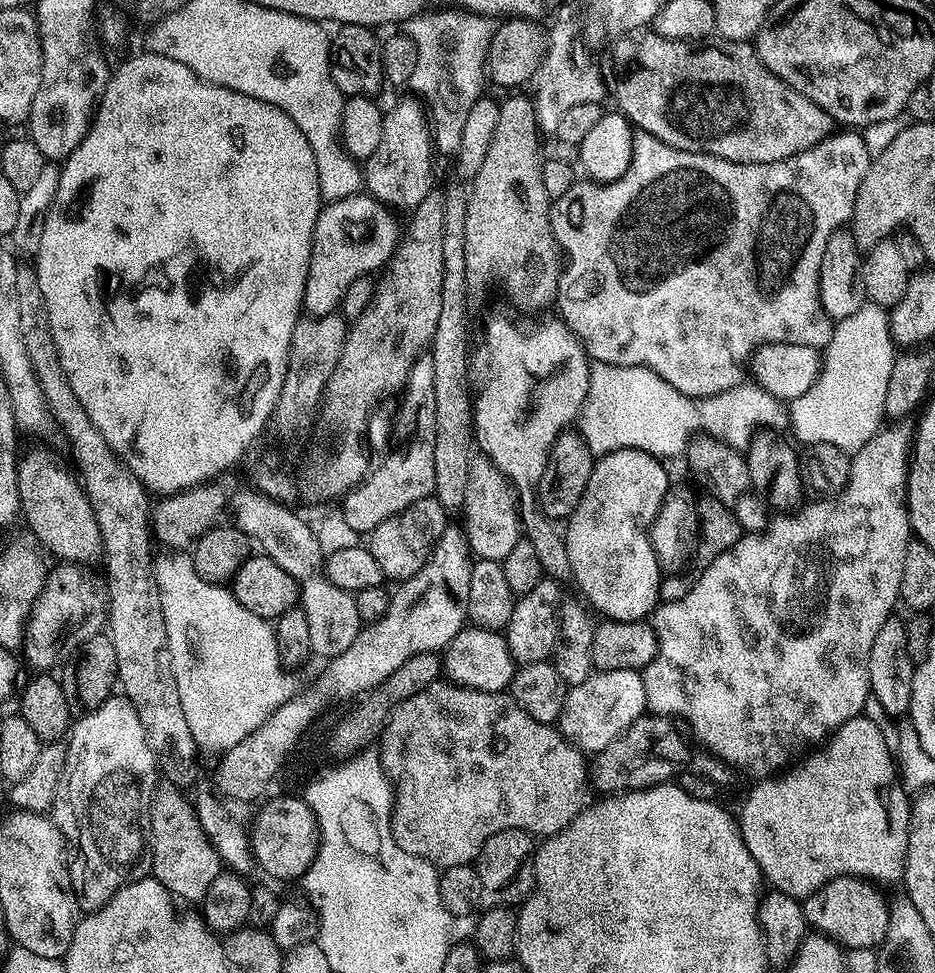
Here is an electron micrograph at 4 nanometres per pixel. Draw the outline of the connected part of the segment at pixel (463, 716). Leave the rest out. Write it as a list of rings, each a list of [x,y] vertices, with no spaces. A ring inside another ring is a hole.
[[[444,678],[435,680],[430,686],[418,690],[418,694],[399,701],[391,709],[385,726],[381,731],[381,738],[378,755],[383,764],[383,770],[387,775],[392,772],[396,774],[396,777],[391,780],[393,783],[392,837],[395,840],[395,844],[400,849],[406,851],[406,853],[413,854],[414,857],[420,857],[424,861],[429,861],[442,870],[450,866],[473,863],[476,857],[479,856],[482,846],[485,845],[486,839],[493,837],[494,834],[498,834],[502,830],[522,829],[536,838],[547,838],[558,834],[566,826],[570,826],[573,818],[583,808],[593,803],[594,800],[594,795],[592,796],[594,788],[590,783],[590,764],[586,759],[585,753],[566,740],[559,727],[543,724],[542,722],[534,722],[534,718],[530,718],[530,714],[526,714],[526,710],[519,708],[512,701],[511,695],[504,692],[479,692],[473,688],[463,688],[461,684],[451,683]],[[476,756],[480,758],[480,762],[482,762],[480,766],[482,768],[484,768],[486,762],[490,762],[490,766],[494,762],[496,770],[492,770],[488,778],[480,776],[476,780]]]

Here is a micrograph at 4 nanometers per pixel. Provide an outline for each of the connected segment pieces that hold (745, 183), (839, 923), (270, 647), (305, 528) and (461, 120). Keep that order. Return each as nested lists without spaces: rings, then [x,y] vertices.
[[[836,130],[810,150],[802,150],[785,160],[739,164],[708,152],[678,150],[654,138],[654,134],[637,131],[632,138],[632,161],[622,178],[609,184],[597,183],[593,192],[573,190],[551,201],[552,236],[560,250],[566,253],[566,267],[560,273],[554,301],[555,307],[560,307],[559,319],[580,339],[580,345],[595,363],[617,364],[619,368],[649,368],[684,396],[713,396],[745,383],[746,365],[752,353],[763,344],[797,344],[821,350],[827,348],[834,324],[828,319],[820,301],[818,274],[822,266],[822,254],[826,254],[826,242],[830,242],[830,236],[841,231],[851,221],[858,186],[862,186],[862,178],[866,178],[870,151],[867,142],[860,136],[863,135],[856,130]]]
[[[839,876],[826,882],[814,894],[803,897],[804,917],[809,929],[815,930],[819,935],[828,936],[845,949],[850,948],[876,948],[884,943],[886,930],[890,922],[888,913],[889,901],[871,880],[861,880],[858,876]]]
[[[180,550],[173,551],[170,555],[173,556],[164,556],[161,560],[159,557],[155,561],[154,571],[158,594],[162,598],[162,618],[166,618],[166,634],[170,646],[170,658],[174,662],[174,674],[178,682],[178,698],[182,698],[182,710],[186,714],[186,722],[190,726],[192,737],[196,740],[197,745],[201,749],[220,748],[219,750],[227,750],[238,746],[238,742],[242,742],[244,738],[254,734],[287,700],[291,700],[297,695],[296,680],[290,673],[284,672],[288,670],[280,658],[280,651],[276,645],[276,629],[269,621],[263,620],[258,614],[254,614],[250,610],[246,610],[246,606],[242,606],[242,602],[238,602],[236,595],[227,587],[203,580],[194,570],[191,555]]]
[[[297,514],[292,523],[292,540],[278,546],[263,545],[262,552],[274,562],[278,562],[278,566],[282,566],[282,570],[286,570],[286,574],[290,574],[290,578],[294,578],[300,585],[298,604],[310,625],[311,655],[331,658],[342,654],[342,650],[346,650],[350,647],[350,642],[358,638],[362,621],[355,595],[334,586],[334,582],[324,577],[326,555],[319,546],[316,533],[317,529],[312,524],[308,525],[303,515]]]
[[[461,9],[428,10],[405,20],[403,35],[414,42],[418,51],[417,65],[409,87],[426,105],[432,121],[433,145],[440,153],[455,153],[474,102],[486,85],[485,58],[496,26],[491,17]]]

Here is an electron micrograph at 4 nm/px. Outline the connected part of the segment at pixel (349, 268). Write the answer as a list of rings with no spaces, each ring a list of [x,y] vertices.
[[[367,194],[334,200],[321,207],[312,235],[312,261],[306,274],[304,291],[303,311],[309,317],[325,316],[337,311],[340,307],[340,299],[346,294],[350,282],[358,282],[358,278],[379,273],[387,265],[402,236],[401,225],[400,228],[396,225],[396,216],[397,213],[387,204],[378,202],[373,196]]]

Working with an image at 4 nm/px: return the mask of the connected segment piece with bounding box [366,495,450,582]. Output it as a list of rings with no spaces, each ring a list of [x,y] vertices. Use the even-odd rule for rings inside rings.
[[[435,495],[422,498],[406,510],[386,518],[367,537],[366,546],[370,554],[374,554],[374,559],[378,561],[378,566],[382,566],[382,574],[389,581],[403,582],[409,580],[430,558],[437,542],[440,541],[440,535],[444,533],[445,528],[449,527],[449,513],[436,500]]]

